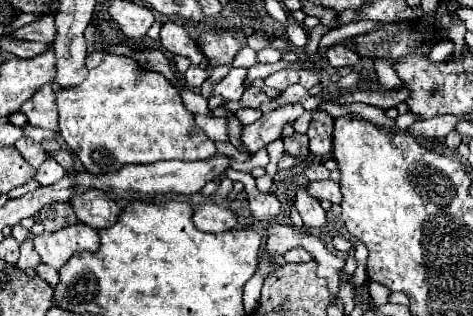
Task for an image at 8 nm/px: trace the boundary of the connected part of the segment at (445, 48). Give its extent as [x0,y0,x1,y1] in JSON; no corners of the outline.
[428,41,453,62]

